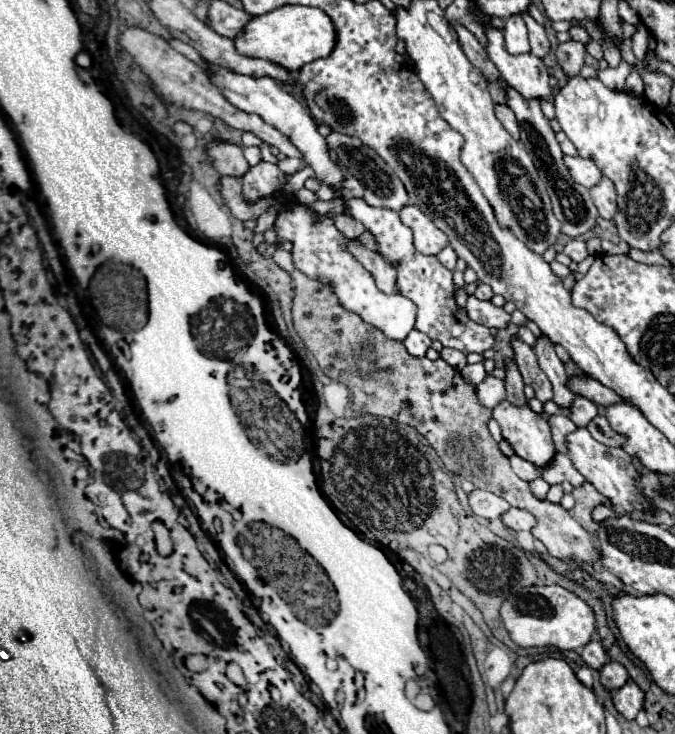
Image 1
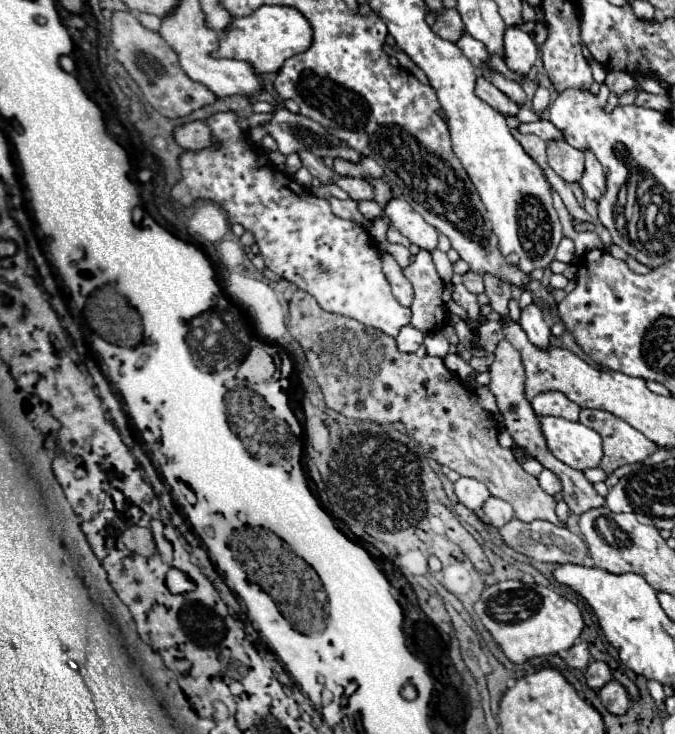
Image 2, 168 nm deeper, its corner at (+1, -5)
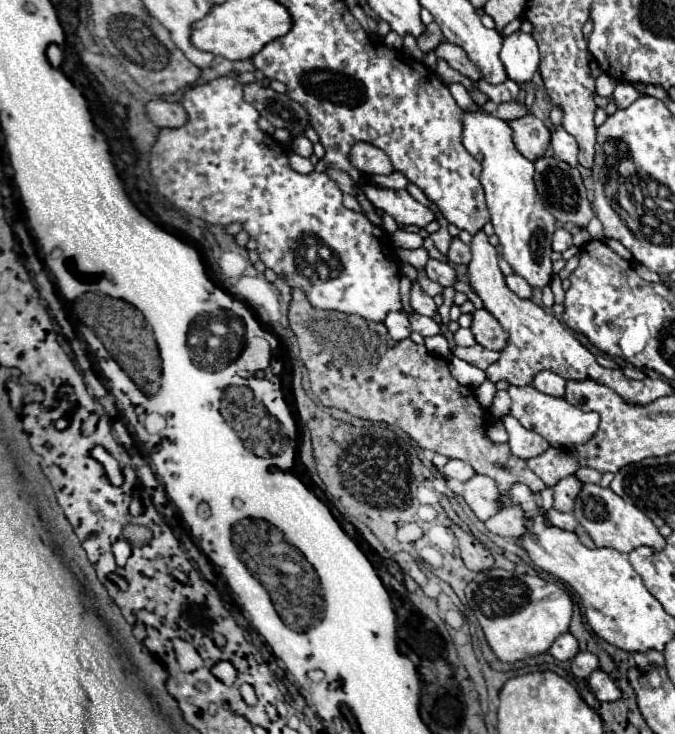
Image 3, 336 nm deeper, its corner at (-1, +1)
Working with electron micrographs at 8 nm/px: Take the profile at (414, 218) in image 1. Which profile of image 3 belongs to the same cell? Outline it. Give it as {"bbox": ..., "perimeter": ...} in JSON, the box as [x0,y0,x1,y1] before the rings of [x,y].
{"bbox":[363,178,437,228],"perimeter":[[[365,178],[363,182],[365,182],[363,188],[369,202],[373,202],[373,206],[383,210],[385,214],[393,216],[397,224],[413,224],[417,228],[425,228],[429,222],[437,220],[433,210],[417,202],[407,190],[383,190],[373,186]]]}

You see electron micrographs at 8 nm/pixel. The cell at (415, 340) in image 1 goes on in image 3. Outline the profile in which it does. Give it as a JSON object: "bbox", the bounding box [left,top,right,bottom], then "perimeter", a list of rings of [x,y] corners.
{"bbox":[385,312,411,340],"perimeter":[[[397,312],[397,314],[389,314],[389,318],[385,318],[385,326],[389,330],[389,336],[393,340],[405,340],[411,336],[411,322],[407,318],[405,312]]]}

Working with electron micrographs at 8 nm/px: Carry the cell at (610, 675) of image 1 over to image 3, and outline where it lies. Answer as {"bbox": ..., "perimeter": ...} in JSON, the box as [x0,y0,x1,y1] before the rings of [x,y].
{"bbox":[571,652,599,678],"perimeter":[[[579,652],[571,660],[571,670],[577,678],[589,678],[589,674],[595,672],[597,668],[599,668],[599,658],[593,652]]]}

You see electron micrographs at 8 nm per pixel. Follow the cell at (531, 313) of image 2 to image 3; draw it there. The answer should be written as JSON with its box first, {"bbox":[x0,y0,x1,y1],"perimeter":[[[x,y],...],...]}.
{"bbox":[505,274,533,300],"perimeter":[[[513,274],[513,276],[507,276],[505,280],[507,280],[509,290],[515,292],[521,300],[533,300],[533,288],[531,288],[531,286],[521,278],[521,276]]]}

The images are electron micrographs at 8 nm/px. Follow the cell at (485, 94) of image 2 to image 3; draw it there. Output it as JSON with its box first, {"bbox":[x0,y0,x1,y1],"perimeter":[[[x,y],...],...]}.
{"bbox":[435,42,483,82],"perimeter":[[[441,42],[441,44],[435,48],[435,54],[437,54],[439,58],[447,60],[447,64],[449,64],[453,70],[461,72],[461,74],[467,76],[469,80],[473,80],[473,82],[483,80],[481,68],[479,68],[475,62],[471,62],[471,60],[467,58],[467,54],[465,54],[459,46],[453,46],[451,42]]]}

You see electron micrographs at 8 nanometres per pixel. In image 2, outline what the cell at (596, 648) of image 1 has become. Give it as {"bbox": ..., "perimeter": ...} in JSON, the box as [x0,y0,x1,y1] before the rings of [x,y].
{"bbox":[563,640,591,670],"perimeter":[[[577,640],[577,642],[563,654],[563,660],[567,662],[567,666],[571,666],[571,668],[581,668],[581,670],[587,668],[589,658],[591,658],[591,656],[589,656],[589,648],[587,648],[587,644],[581,642],[581,640]]]}

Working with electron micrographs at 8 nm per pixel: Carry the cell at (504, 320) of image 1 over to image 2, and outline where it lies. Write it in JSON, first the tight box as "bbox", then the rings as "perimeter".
{"bbox":[445,282,481,324],"perimeter":[[[447,282],[445,284],[445,288],[451,288],[451,298],[459,304],[459,306],[463,306],[467,312],[469,312],[469,316],[473,318],[473,320],[477,320],[479,324],[481,324],[481,320],[477,318],[479,316],[479,304],[477,304],[477,296],[475,294],[471,294],[471,292],[467,292],[467,288],[463,286],[463,284],[451,284],[451,282]]]}

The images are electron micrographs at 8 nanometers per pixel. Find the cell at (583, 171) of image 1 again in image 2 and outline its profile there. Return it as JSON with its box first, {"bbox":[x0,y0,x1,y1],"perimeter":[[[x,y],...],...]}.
{"bbox":[547,140,585,182],"perimeter":[[[565,140],[547,144],[547,162],[565,182],[579,182],[585,170],[583,152],[571,148]]]}

